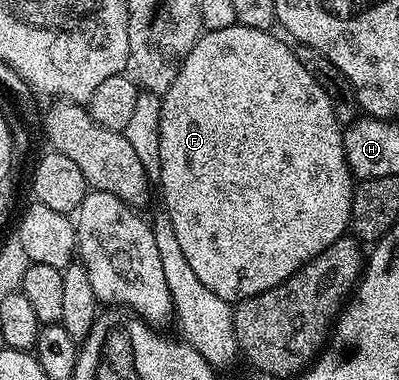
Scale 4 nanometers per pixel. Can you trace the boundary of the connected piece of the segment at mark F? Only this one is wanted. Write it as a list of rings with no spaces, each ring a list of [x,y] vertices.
[[[238,24],[223,27],[223,31],[202,32],[201,36],[197,38],[197,42],[191,47],[187,59],[183,59],[183,67],[179,67],[179,75],[175,75],[175,83],[171,83],[171,87],[161,97],[161,118],[159,119],[159,171],[161,176],[159,184],[161,184],[161,197],[165,200],[164,212],[169,214],[171,223],[175,227],[175,239],[179,239],[179,247],[183,247],[183,259],[187,259],[187,263],[191,263],[191,271],[195,271],[196,277],[209,290],[215,291],[215,295],[219,295],[219,299],[230,303],[245,301],[248,297],[254,297],[279,283],[283,283],[296,269],[303,267],[311,259],[315,259],[315,255],[319,255],[327,247],[331,247],[331,243],[335,243],[335,239],[346,236],[349,229],[355,178],[349,172],[349,164],[343,151],[343,127],[335,119],[335,111],[331,99],[327,99],[327,91],[323,91],[323,87],[319,87],[319,83],[315,83],[315,79],[311,79],[311,71],[307,71],[307,67],[303,67],[303,63],[299,63],[296,52],[292,48],[288,49],[279,38],[272,37],[273,35],[272,32],[263,29],[252,29],[246,25]]]

